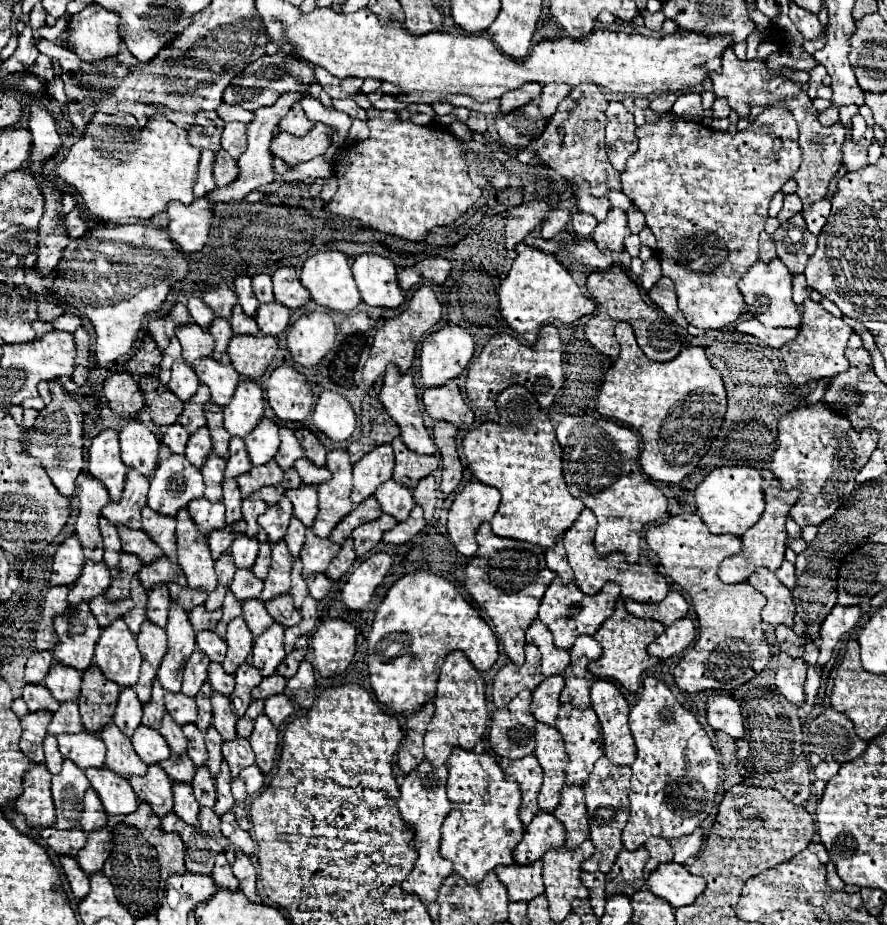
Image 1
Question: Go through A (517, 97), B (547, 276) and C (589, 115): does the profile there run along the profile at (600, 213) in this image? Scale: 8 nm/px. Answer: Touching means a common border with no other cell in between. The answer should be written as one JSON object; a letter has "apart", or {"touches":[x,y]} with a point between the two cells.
{"A":"apart","B":"apart","C":{"touches":[589,187]}}

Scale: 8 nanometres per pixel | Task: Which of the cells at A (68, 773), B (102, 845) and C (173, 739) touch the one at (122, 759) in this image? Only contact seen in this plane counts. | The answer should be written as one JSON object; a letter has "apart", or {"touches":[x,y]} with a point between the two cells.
{"A":"apart","B":"apart","C":"apart"}

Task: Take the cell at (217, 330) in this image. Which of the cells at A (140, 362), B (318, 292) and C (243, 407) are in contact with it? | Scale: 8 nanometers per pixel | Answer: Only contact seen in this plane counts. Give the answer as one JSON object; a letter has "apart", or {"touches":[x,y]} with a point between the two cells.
{"A":"apart","B":"apart","C":"apart"}

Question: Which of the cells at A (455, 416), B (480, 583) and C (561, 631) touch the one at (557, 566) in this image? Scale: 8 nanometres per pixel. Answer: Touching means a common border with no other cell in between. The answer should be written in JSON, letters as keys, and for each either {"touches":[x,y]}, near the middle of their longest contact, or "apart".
{"A":"apart","B":{"touches":[548,567]},"C":{"touches":[563,581]}}

